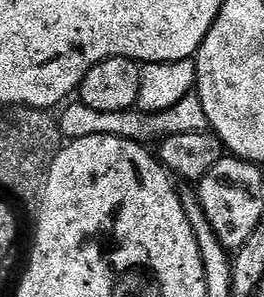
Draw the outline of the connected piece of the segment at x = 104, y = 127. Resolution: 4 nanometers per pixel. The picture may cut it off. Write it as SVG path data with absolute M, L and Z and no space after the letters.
M189 93L172 108L163 109L161 113L144 114L142 111L129 109L115 113L97 112L80 102L68 103L60 118L57 118L57 132L64 141L85 139L88 136L117 136L119 139L129 139L140 144L157 144L165 139L179 135L197 135L208 131L209 124L201 107L199 97Z

